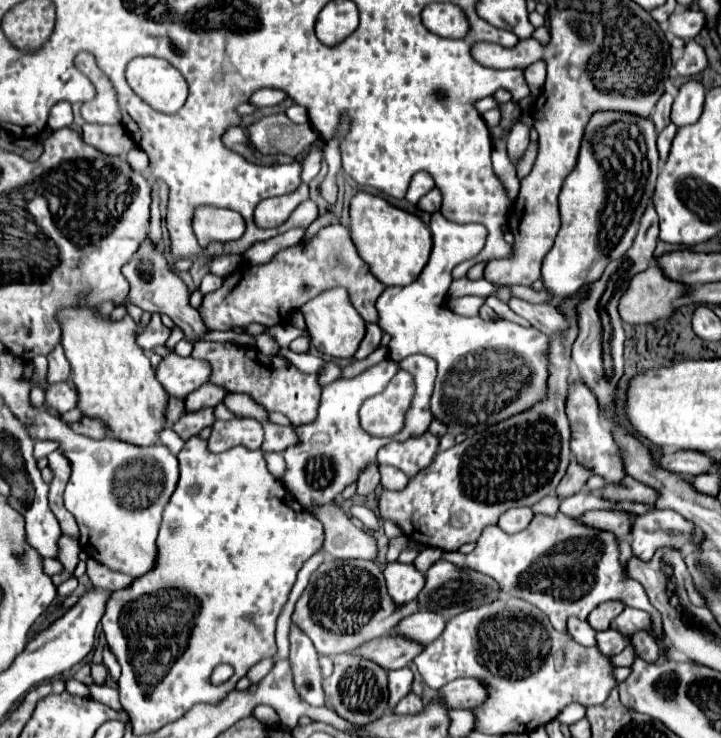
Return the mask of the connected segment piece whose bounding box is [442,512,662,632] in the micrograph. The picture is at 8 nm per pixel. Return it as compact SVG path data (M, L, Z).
M560 512L552 518L536 514L530 526L516 534L506 534L498 526L486 526L470 554L442 552L442 558L458 568L470 568L494 578L504 594L532 602L548 614L556 630L566 632L568 616L586 620L598 604L616 598L626 606L648 610L656 618L656 630L662 630L660 616L652 610L640 582L624 578L614 534L580 526L576 518Z

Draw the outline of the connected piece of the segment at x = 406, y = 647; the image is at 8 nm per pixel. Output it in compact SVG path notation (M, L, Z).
M382 636L358 646L354 654L382 666L384 670L398 670L408 666L420 648L422 646L412 646L412 642L396 642L396 638Z

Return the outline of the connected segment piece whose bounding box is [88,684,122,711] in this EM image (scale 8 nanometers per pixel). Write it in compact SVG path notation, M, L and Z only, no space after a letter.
M96 684L88 685L88 688L91 692L91 697L94 700L101 702L116 711L122 710L117 688L100 687Z

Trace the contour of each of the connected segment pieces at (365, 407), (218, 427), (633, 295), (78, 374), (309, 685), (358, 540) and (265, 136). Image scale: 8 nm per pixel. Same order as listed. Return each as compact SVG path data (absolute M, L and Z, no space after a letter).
M404 370L398 372L384 392L362 404L360 426L372 436L394 436L404 426L404 414L412 402L412 394L412 376Z
M242 418L230 422L218 420L212 426L212 434L208 438L208 450L214 454L230 450L234 446L258 450L262 446L262 438L264 438L262 424L254 418Z
M650 264L648 270L636 274L628 290L622 294L618 310L628 324L648 324L668 318L674 312L672 302L686 294L686 286L662 278L660 268Z
M66 308L62 310L60 322L64 328L62 336L62 348L68 352L68 362L72 366L72 384L78 392L78 408L86 418L94 418L102 422L108 430L108 434L116 440L134 444L134 446L156 446L160 444L160 432L166 426L166 412L168 412L168 394L156 382L152 374L152 366L144 350L136 344L136 322L126 316L120 322L110 322L110 318L98 318L98 310L88 308Z
M296 626L290 628L290 666L294 676L294 688L304 702L310 706L324 706L322 672L318 664L318 654L308 636L304 636Z
M336 504L314 506L310 510L324 526L324 552L330 558L376 558L376 540L366 530L358 530L348 514Z
M286 114L260 118L258 122L246 126L244 132L248 142L262 154L300 156L318 138L308 122L294 124Z

